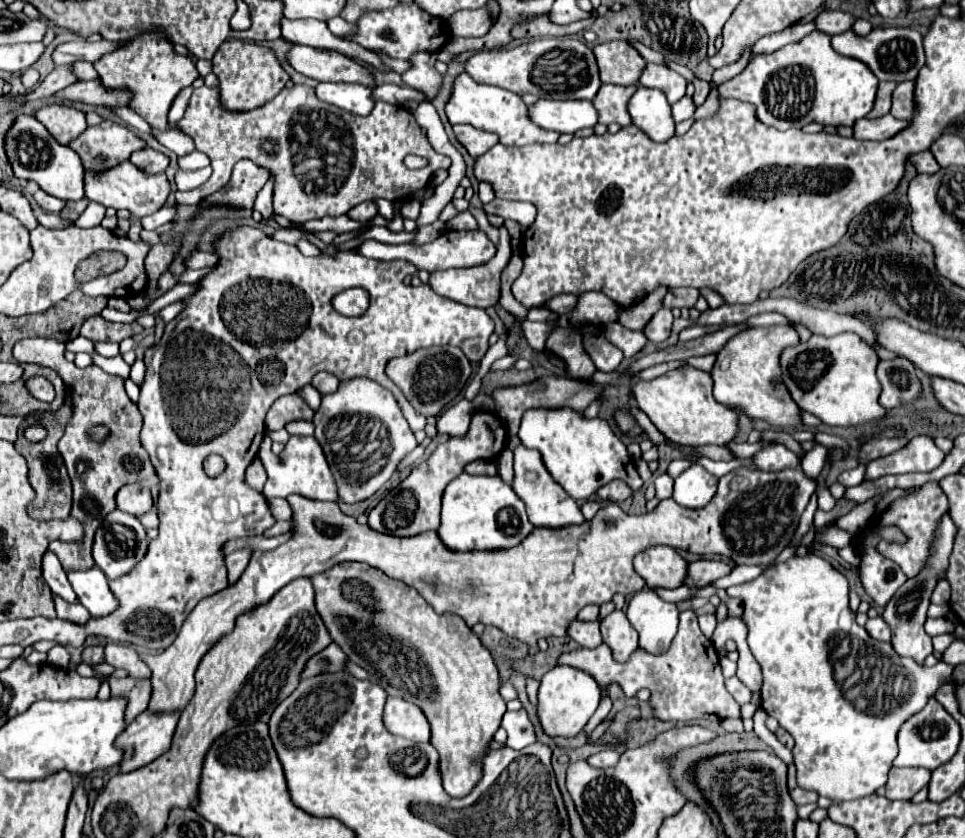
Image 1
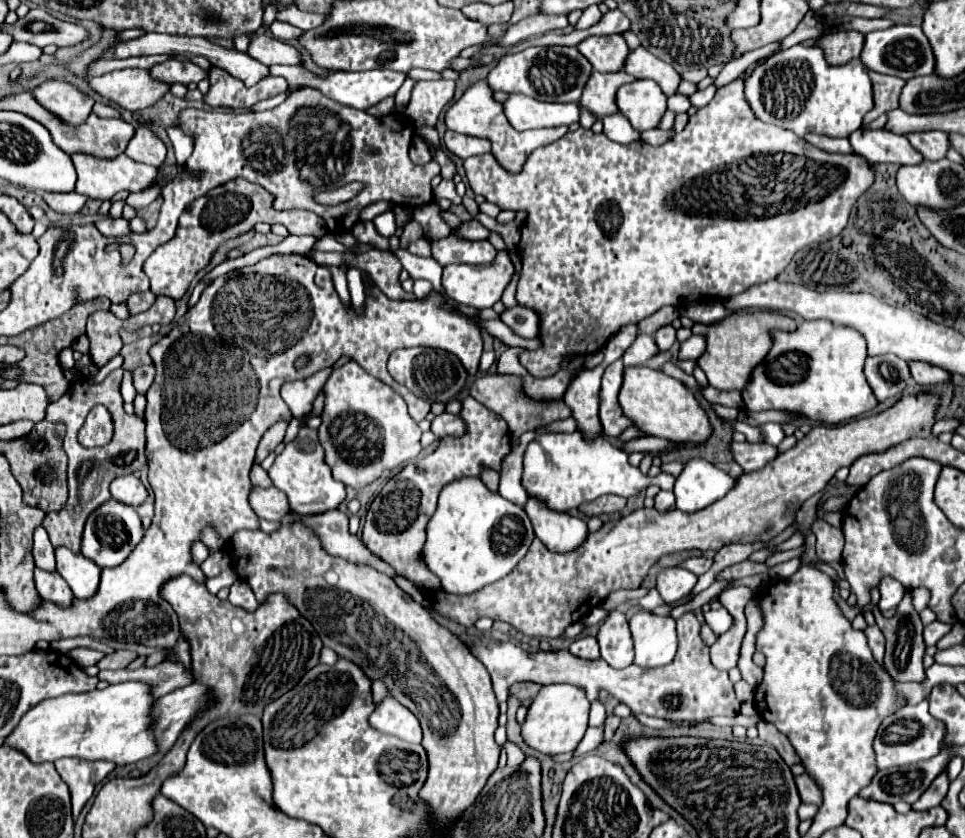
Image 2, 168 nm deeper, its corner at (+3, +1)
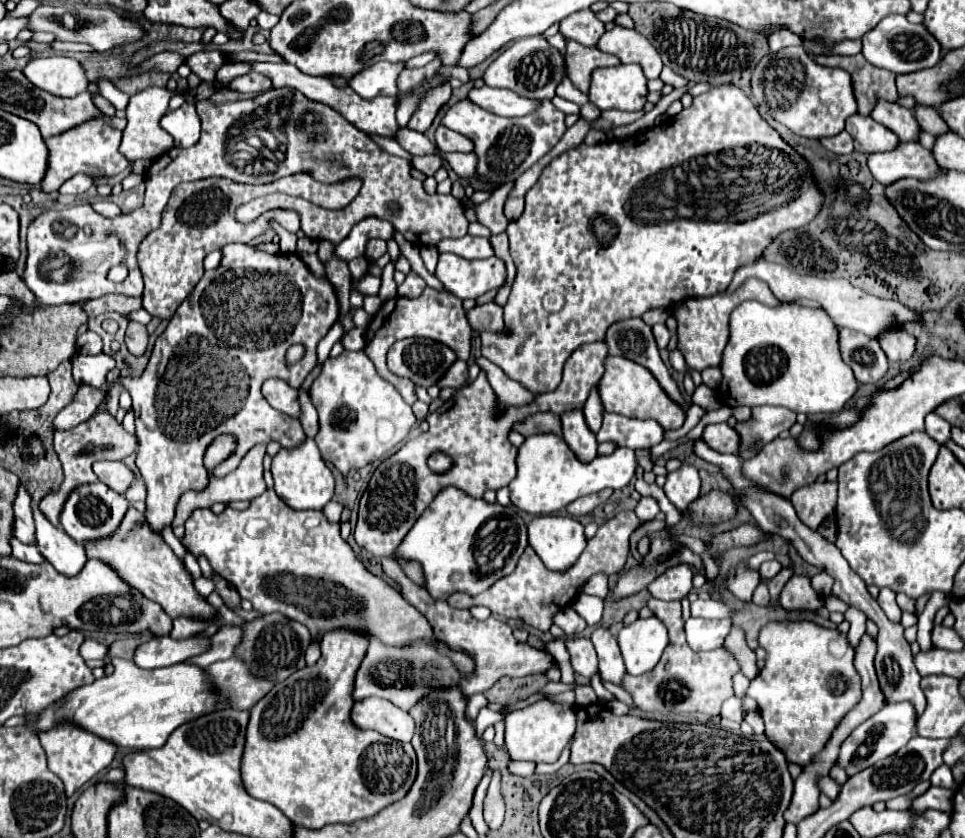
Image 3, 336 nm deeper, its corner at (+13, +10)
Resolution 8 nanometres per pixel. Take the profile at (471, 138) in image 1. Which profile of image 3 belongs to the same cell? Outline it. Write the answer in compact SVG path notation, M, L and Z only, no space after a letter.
M443 125L437 127L437 133L435 133L435 143L441 151L459 151L459 153L469 153L473 151L473 143L463 137L461 133L455 133Z

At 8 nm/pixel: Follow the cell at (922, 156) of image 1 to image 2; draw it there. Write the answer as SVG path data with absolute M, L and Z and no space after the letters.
M859 128L849 136L849 142L853 146L853 152L871 160L871 164L895 162L901 166L903 164L915 166L923 162L921 152L915 152L915 148L911 148L905 136L897 136L887 130Z

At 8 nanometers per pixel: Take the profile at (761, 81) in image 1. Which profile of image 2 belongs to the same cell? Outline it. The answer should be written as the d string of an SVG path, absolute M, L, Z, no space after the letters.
M793 46L771 56L763 66L757 66L753 74L745 80L745 100L751 112L755 112L755 118L791 130L797 136L805 136L807 132L813 132L813 134L845 138L861 126L863 116L873 108L871 80L867 68L863 68L863 62L859 58L853 58L847 64L831 66L825 60L823 50L817 46L815 48Z

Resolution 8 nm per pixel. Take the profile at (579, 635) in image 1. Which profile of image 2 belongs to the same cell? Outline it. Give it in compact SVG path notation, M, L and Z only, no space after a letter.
M583 636L569 646L569 652L579 658L599 658L599 644L595 636Z

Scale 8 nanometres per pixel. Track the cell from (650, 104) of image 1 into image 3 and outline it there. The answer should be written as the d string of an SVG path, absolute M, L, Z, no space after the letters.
M617 65L593 71L589 101L601 111L641 111L647 97L647 79L637 65Z

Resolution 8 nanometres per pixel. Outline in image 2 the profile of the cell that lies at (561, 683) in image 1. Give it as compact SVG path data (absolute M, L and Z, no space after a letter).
M547 684L541 686L539 694L533 698L521 734L531 748L555 756L577 748L587 730L587 720L589 720L589 700L583 688L575 688L571 684Z

